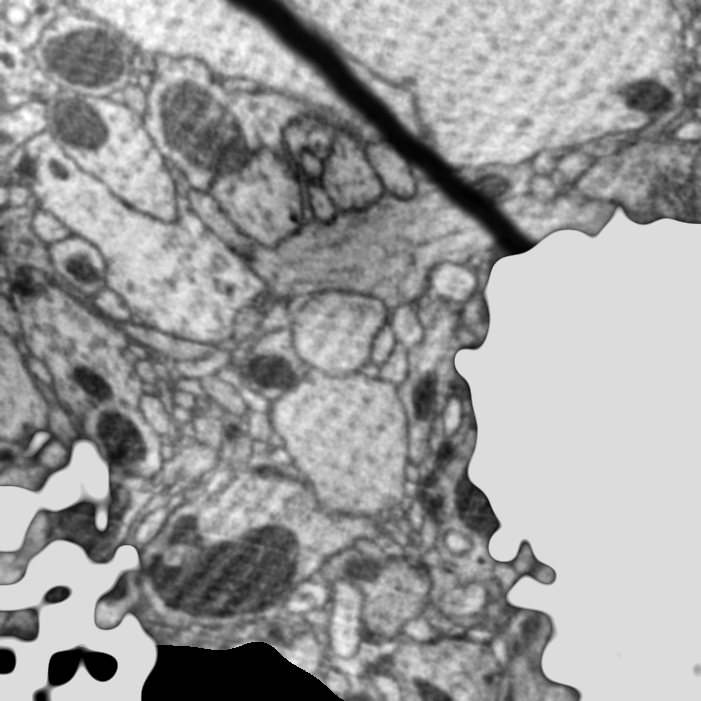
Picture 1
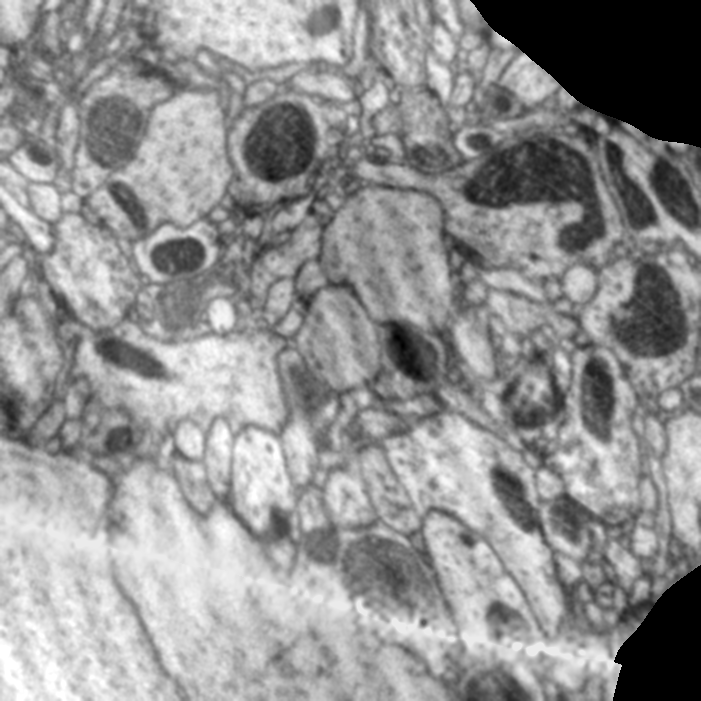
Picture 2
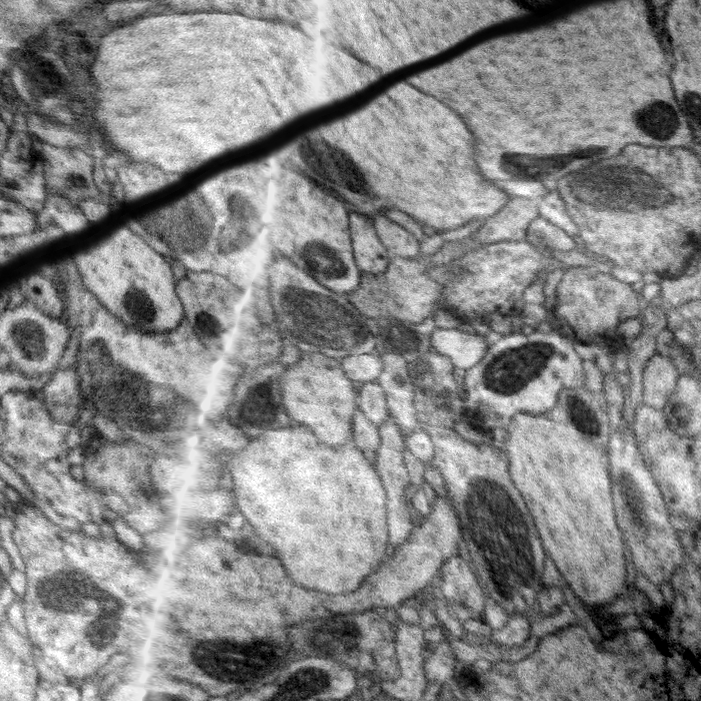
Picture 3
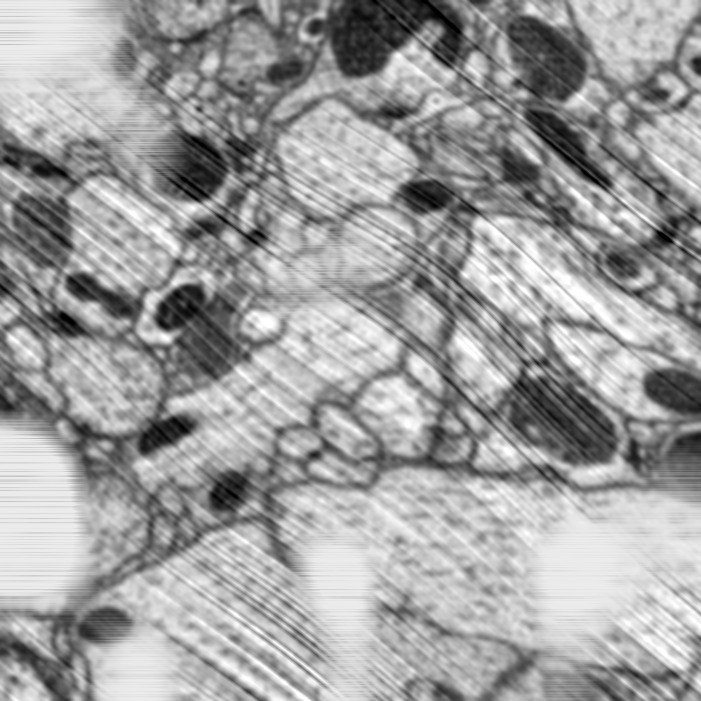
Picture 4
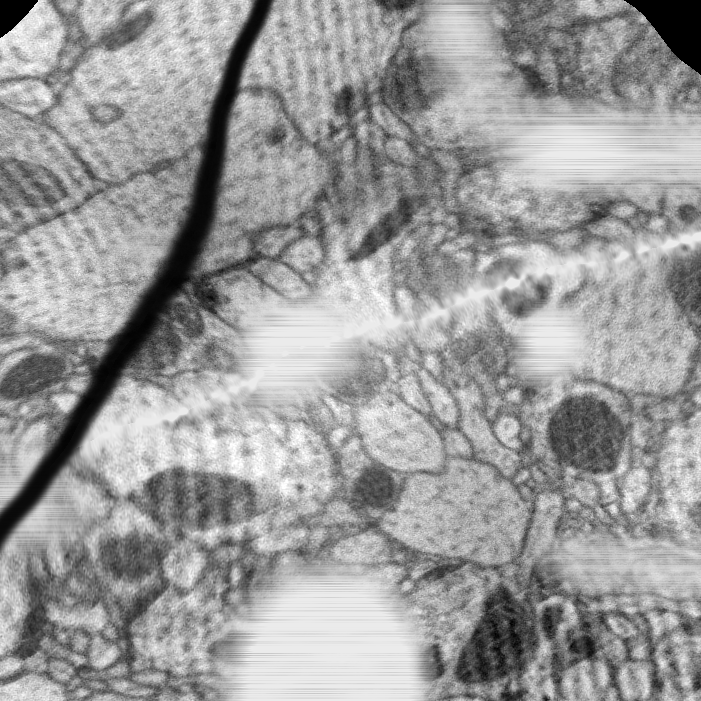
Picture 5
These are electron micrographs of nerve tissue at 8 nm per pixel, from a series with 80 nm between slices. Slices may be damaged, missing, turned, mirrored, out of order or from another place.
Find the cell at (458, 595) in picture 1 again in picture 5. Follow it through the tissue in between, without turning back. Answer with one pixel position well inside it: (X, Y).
(637, 483)

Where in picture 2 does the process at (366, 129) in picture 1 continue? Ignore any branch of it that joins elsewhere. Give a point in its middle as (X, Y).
(192, 479)

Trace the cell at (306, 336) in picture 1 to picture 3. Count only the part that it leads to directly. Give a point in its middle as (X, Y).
(318, 394)

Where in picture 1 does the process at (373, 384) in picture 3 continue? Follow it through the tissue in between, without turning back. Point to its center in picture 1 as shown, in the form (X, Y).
(405, 323)

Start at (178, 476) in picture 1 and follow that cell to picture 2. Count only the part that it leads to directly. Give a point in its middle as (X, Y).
(519, 314)

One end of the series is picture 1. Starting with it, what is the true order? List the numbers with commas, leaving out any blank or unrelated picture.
1, 4, 2, 5, 3

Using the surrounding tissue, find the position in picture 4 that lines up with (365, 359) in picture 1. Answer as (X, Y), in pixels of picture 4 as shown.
(345, 233)

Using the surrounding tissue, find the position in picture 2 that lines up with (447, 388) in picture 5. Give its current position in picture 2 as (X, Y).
(270, 291)

